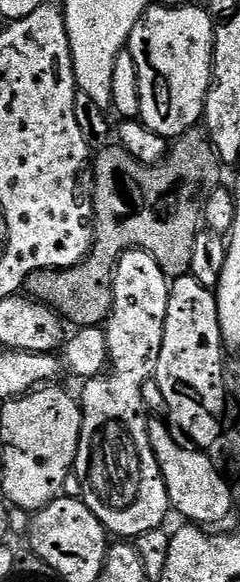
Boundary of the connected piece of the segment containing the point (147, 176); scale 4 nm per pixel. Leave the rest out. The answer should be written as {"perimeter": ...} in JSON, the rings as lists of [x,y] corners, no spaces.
{"perimeter":[[[195,127],[183,133],[171,144],[170,151],[163,161],[156,165],[145,165],[121,147],[107,147],[97,150],[92,161],[94,179],[94,245],[90,253],[73,269],[41,269],[28,275],[24,286],[29,296],[41,304],[50,306],[63,322],[74,327],[105,326],[110,312],[114,309],[114,274],[116,262],[129,249],[142,249],[160,263],[167,278],[185,277],[190,272],[192,263],[192,247],[196,247],[196,239],[200,226],[204,221],[204,206],[208,194],[223,184],[224,166],[218,159],[218,152],[210,141],[210,133],[205,127]]]}

